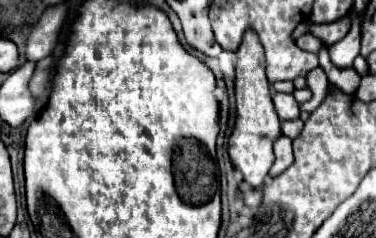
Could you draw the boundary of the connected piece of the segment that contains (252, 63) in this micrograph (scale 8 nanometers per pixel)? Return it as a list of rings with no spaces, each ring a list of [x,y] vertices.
[[[246,31],[236,55],[238,55],[238,63],[236,63],[238,117],[236,117],[236,125],[228,143],[228,155],[234,167],[242,171],[244,181],[248,181],[252,187],[262,187],[274,163],[272,145],[282,135],[282,127],[280,127],[282,121],[274,111],[274,103],[270,97],[270,83],[264,73],[264,49],[254,31]]]

